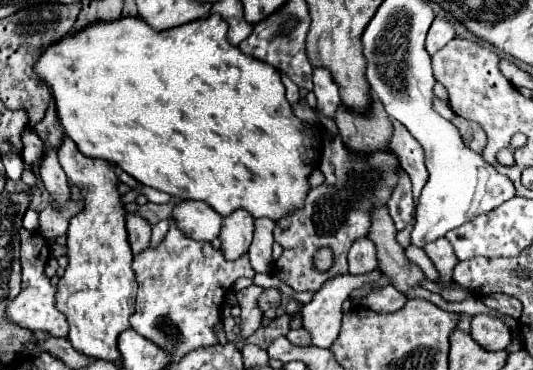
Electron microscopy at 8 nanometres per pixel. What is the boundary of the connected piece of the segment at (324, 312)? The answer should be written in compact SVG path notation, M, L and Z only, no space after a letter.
M379 268L364 275L340 275L330 279L314 299L302 307L302 327L310 331L312 345L330 349L330 343L338 337L340 331L340 305L348 299L348 295L366 283L377 281L382 273Z

